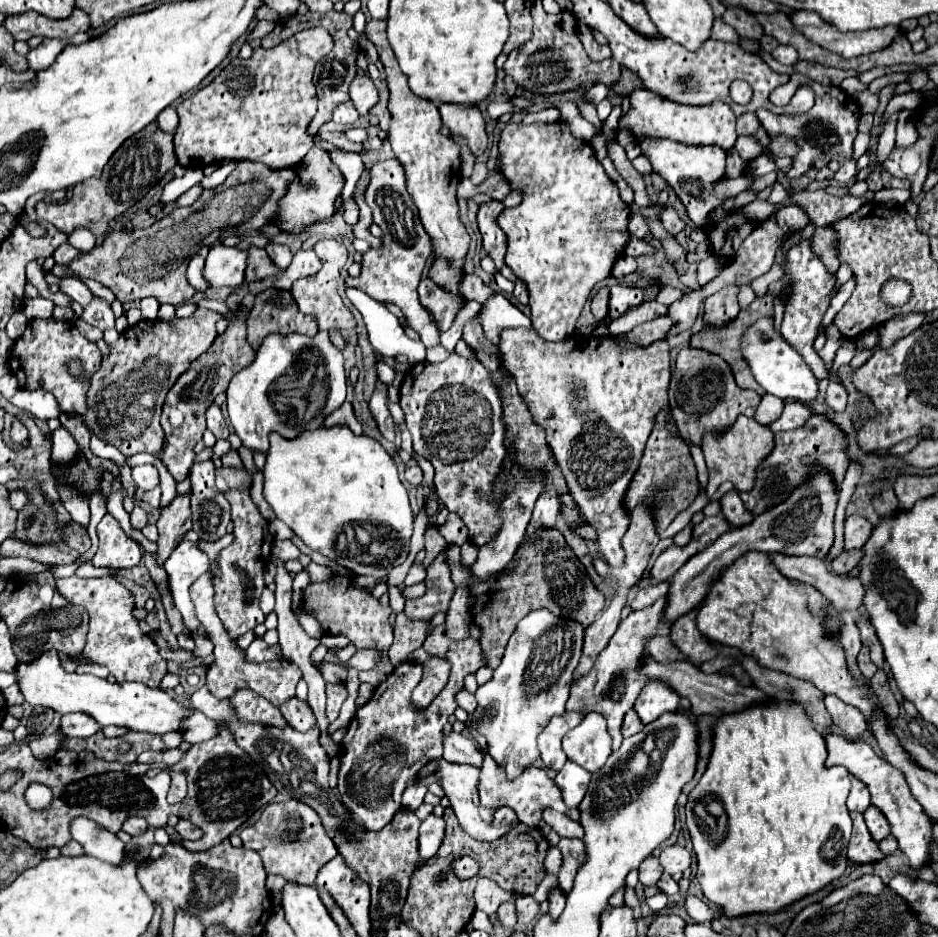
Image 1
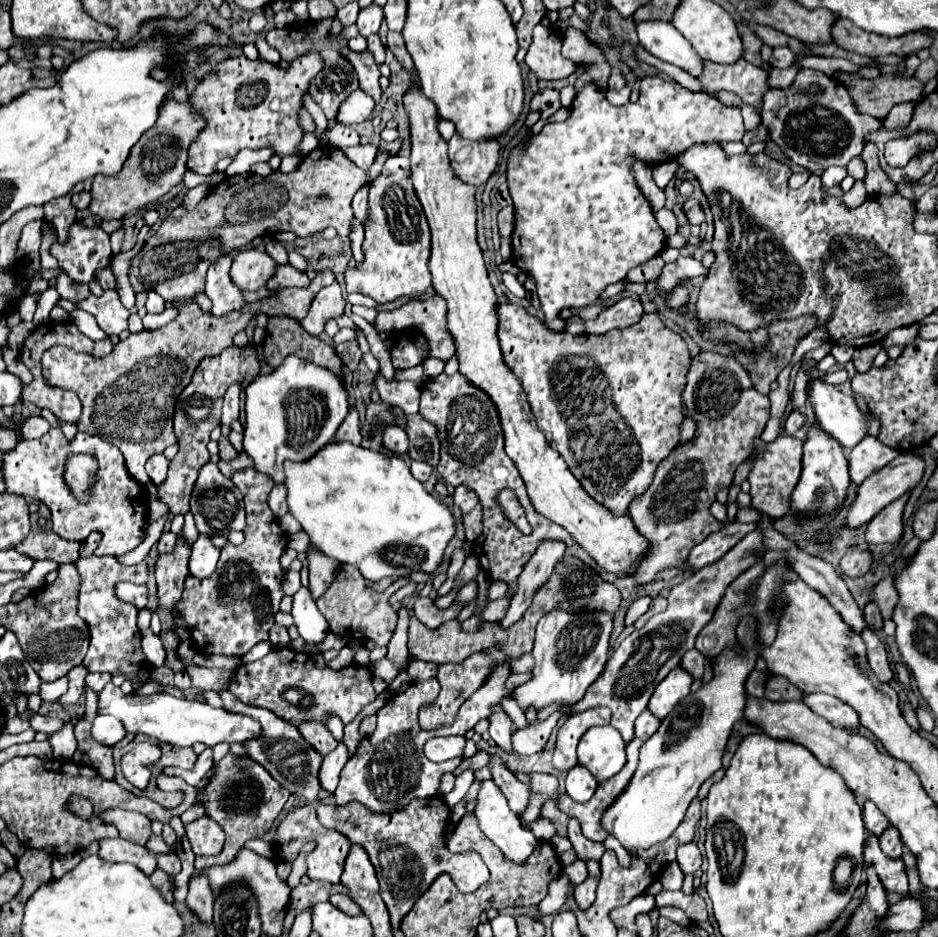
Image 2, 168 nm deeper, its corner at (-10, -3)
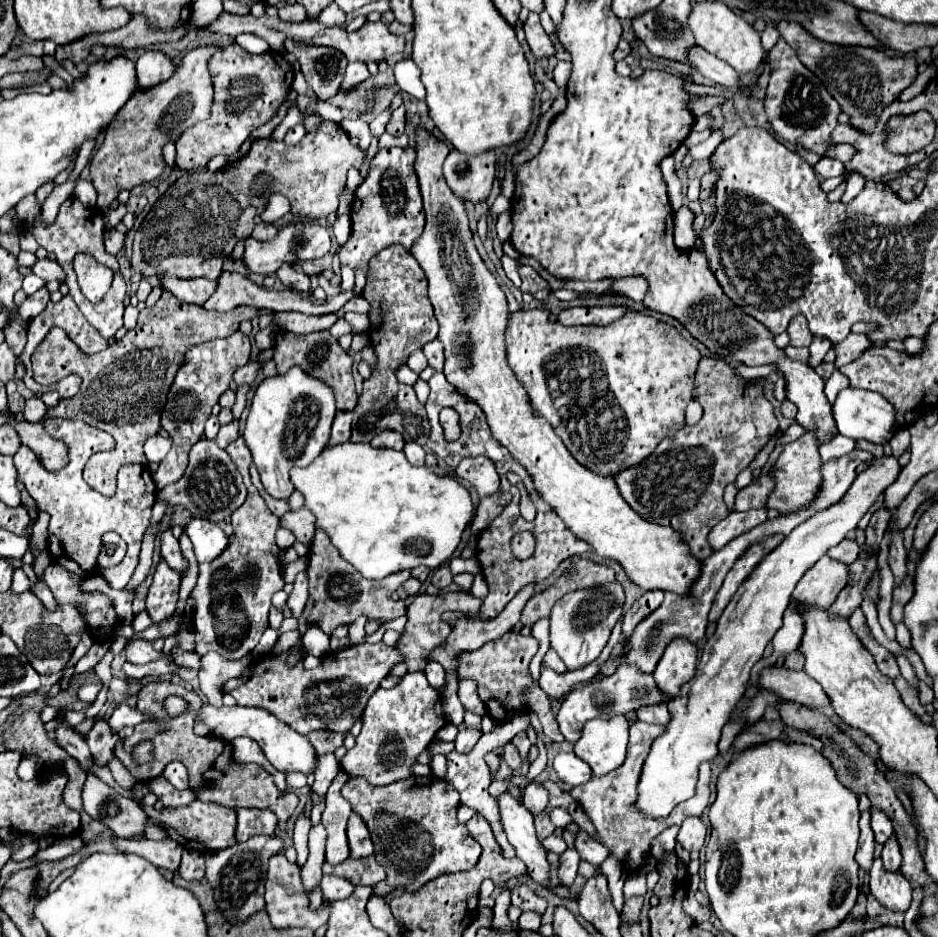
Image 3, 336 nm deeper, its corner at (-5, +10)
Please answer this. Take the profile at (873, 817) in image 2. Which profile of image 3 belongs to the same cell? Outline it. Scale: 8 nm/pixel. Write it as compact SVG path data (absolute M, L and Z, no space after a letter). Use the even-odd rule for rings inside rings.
M872 809L872 829L876 835L876 843L880 843L880 845L884 845L894 833L890 819L886 819L886 815L878 815L878 811L874 811L874 809Z

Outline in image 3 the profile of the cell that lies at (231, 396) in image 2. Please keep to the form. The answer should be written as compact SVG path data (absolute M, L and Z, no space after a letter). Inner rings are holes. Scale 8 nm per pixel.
M248 363L246 367L240 367L236 373L234 373L234 383L240 385L240 383L254 383L258 371L262 369L260 363Z

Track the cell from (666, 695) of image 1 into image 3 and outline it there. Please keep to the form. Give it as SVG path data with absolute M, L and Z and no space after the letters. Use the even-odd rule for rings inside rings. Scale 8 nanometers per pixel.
M676 637L668 643L666 651L662 653L658 667L654 669L654 679L666 695L678 695L680 687L688 683L696 675L698 663L698 649L684 637Z

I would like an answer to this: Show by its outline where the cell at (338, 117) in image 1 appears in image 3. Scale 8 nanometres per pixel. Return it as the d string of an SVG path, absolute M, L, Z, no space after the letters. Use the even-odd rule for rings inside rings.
M358 61L358 63L350 63L348 69L346 69L346 75L344 75L344 81L342 81L342 87L344 89L350 89L350 87L356 87L358 83L366 81L370 77L368 69L366 69L366 63Z

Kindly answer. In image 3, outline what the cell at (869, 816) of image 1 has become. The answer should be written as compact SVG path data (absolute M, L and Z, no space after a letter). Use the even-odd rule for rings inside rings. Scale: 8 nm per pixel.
M890 839L890 843L886 843L886 847L882 851L882 865L890 873L900 871L902 855L900 855L900 847L898 847L898 841L896 839Z

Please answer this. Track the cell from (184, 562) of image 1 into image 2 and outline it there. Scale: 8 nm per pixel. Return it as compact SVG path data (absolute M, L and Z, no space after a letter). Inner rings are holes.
M199 536L193 544L193 552L189 558L189 572L195 578L207 578L211 572L215 572L219 560L219 548L215 548L209 540L209 536Z

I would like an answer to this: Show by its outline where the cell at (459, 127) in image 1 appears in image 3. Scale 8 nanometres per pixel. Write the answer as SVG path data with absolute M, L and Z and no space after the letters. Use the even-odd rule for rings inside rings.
M450 151L444 161L446 183L464 203L486 201L492 191L494 175L494 151L486 151L486 155L462 155L458 151Z

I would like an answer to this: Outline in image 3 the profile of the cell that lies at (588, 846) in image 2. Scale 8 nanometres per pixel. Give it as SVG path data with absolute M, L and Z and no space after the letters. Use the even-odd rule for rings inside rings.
M578 831L576 841L574 841L574 847L578 847L578 853L580 853L580 857L584 861L588 861L588 863L592 863L596 867L602 865L604 859L610 855L610 851L602 843L594 841L586 831Z

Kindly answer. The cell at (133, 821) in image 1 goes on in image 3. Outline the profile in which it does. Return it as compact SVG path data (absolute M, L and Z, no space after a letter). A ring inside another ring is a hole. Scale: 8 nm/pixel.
M94 773L86 777L82 797L84 797L84 811L92 819L110 827L118 837L130 839L134 835L144 833L148 819L142 807L132 799L120 795L116 789L98 779Z

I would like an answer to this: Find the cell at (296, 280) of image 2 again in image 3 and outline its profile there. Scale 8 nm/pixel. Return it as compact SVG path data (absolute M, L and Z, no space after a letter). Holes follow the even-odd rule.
M286 265L286 267L280 267L280 271L276 273L278 279L282 281L284 287L288 289L294 289L294 291L302 291L302 293L308 293L310 291L310 277L304 275L304 273L298 273L292 269L292 265Z

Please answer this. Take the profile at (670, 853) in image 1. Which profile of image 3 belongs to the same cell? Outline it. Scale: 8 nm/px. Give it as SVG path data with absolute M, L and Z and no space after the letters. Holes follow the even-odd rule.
M688 817L684 819L680 833L678 833L678 841L682 843L682 847L686 851L700 851L700 847L704 845L706 839L706 825L702 823L700 817Z

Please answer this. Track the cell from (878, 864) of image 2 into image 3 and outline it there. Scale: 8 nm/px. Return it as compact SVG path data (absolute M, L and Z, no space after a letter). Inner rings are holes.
M876 859L870 869L870 893L890 911L906 913L912 901L912 889L902 873L888 873L882 869L882 859Z

